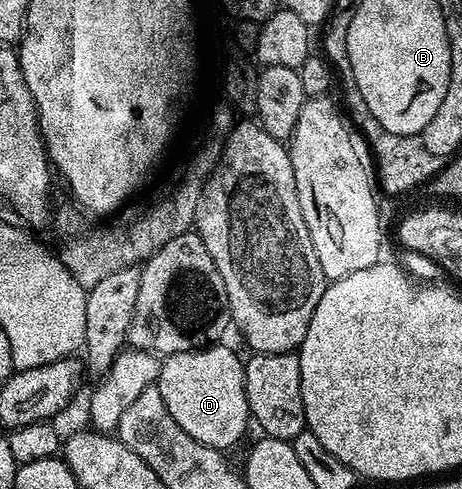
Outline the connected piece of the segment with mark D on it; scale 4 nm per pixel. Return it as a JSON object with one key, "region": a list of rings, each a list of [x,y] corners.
{"region":[[[208,346],[198,348],[195,352],[182,352],[166,357],[162,361],[157,387],[161,390],[161,398],[165,398],[165,406],[169,414],[173,414],[173,422],[189,434],[197,442],[210,448],[228,450],[243,436],[243,431],[249,425],[251,411],[247,405],[247,391],[245,390],[244,361],[231,348],[224,346]]]}

